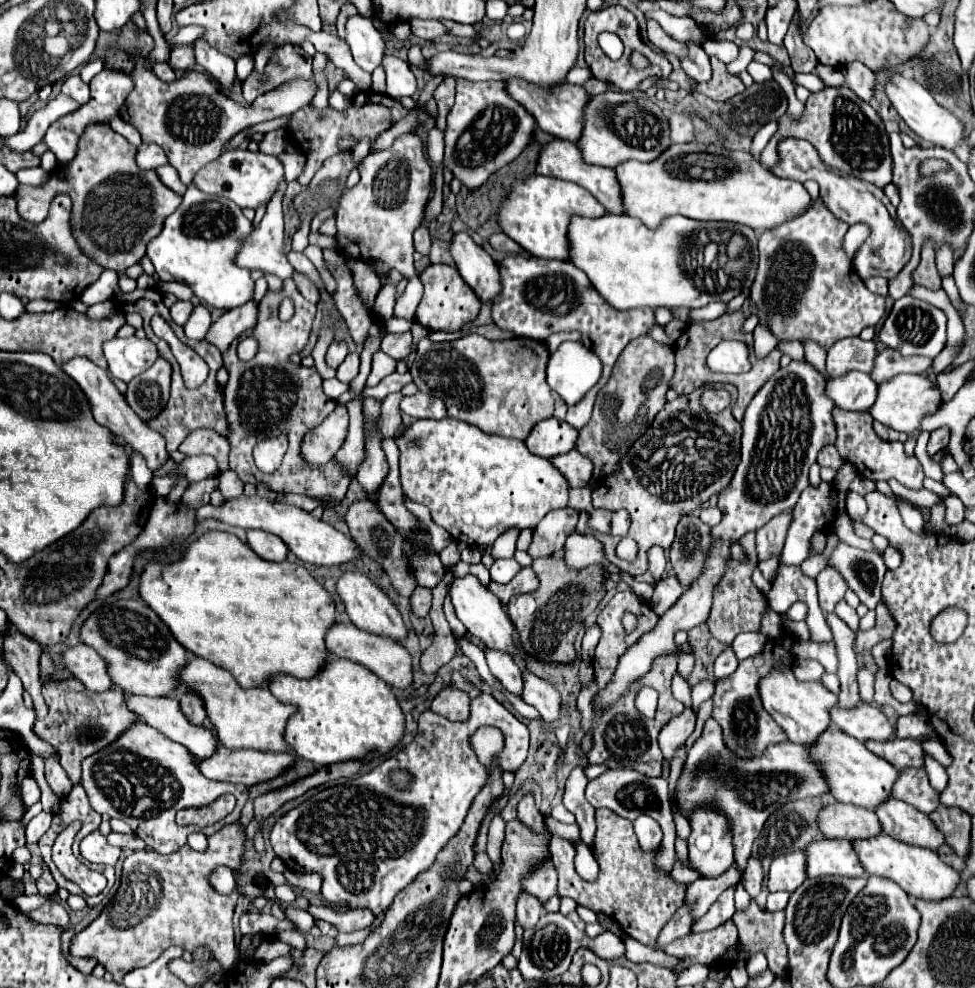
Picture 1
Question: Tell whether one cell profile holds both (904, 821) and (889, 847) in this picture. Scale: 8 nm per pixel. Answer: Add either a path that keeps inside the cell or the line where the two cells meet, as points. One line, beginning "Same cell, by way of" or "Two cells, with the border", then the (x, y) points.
Two cells, with the border (883, 832), (898, 841), (902, 841), (902, 843), (908, 843), (908, 845), (916, 847), (925, 847), (927, 850), (938, 852)

